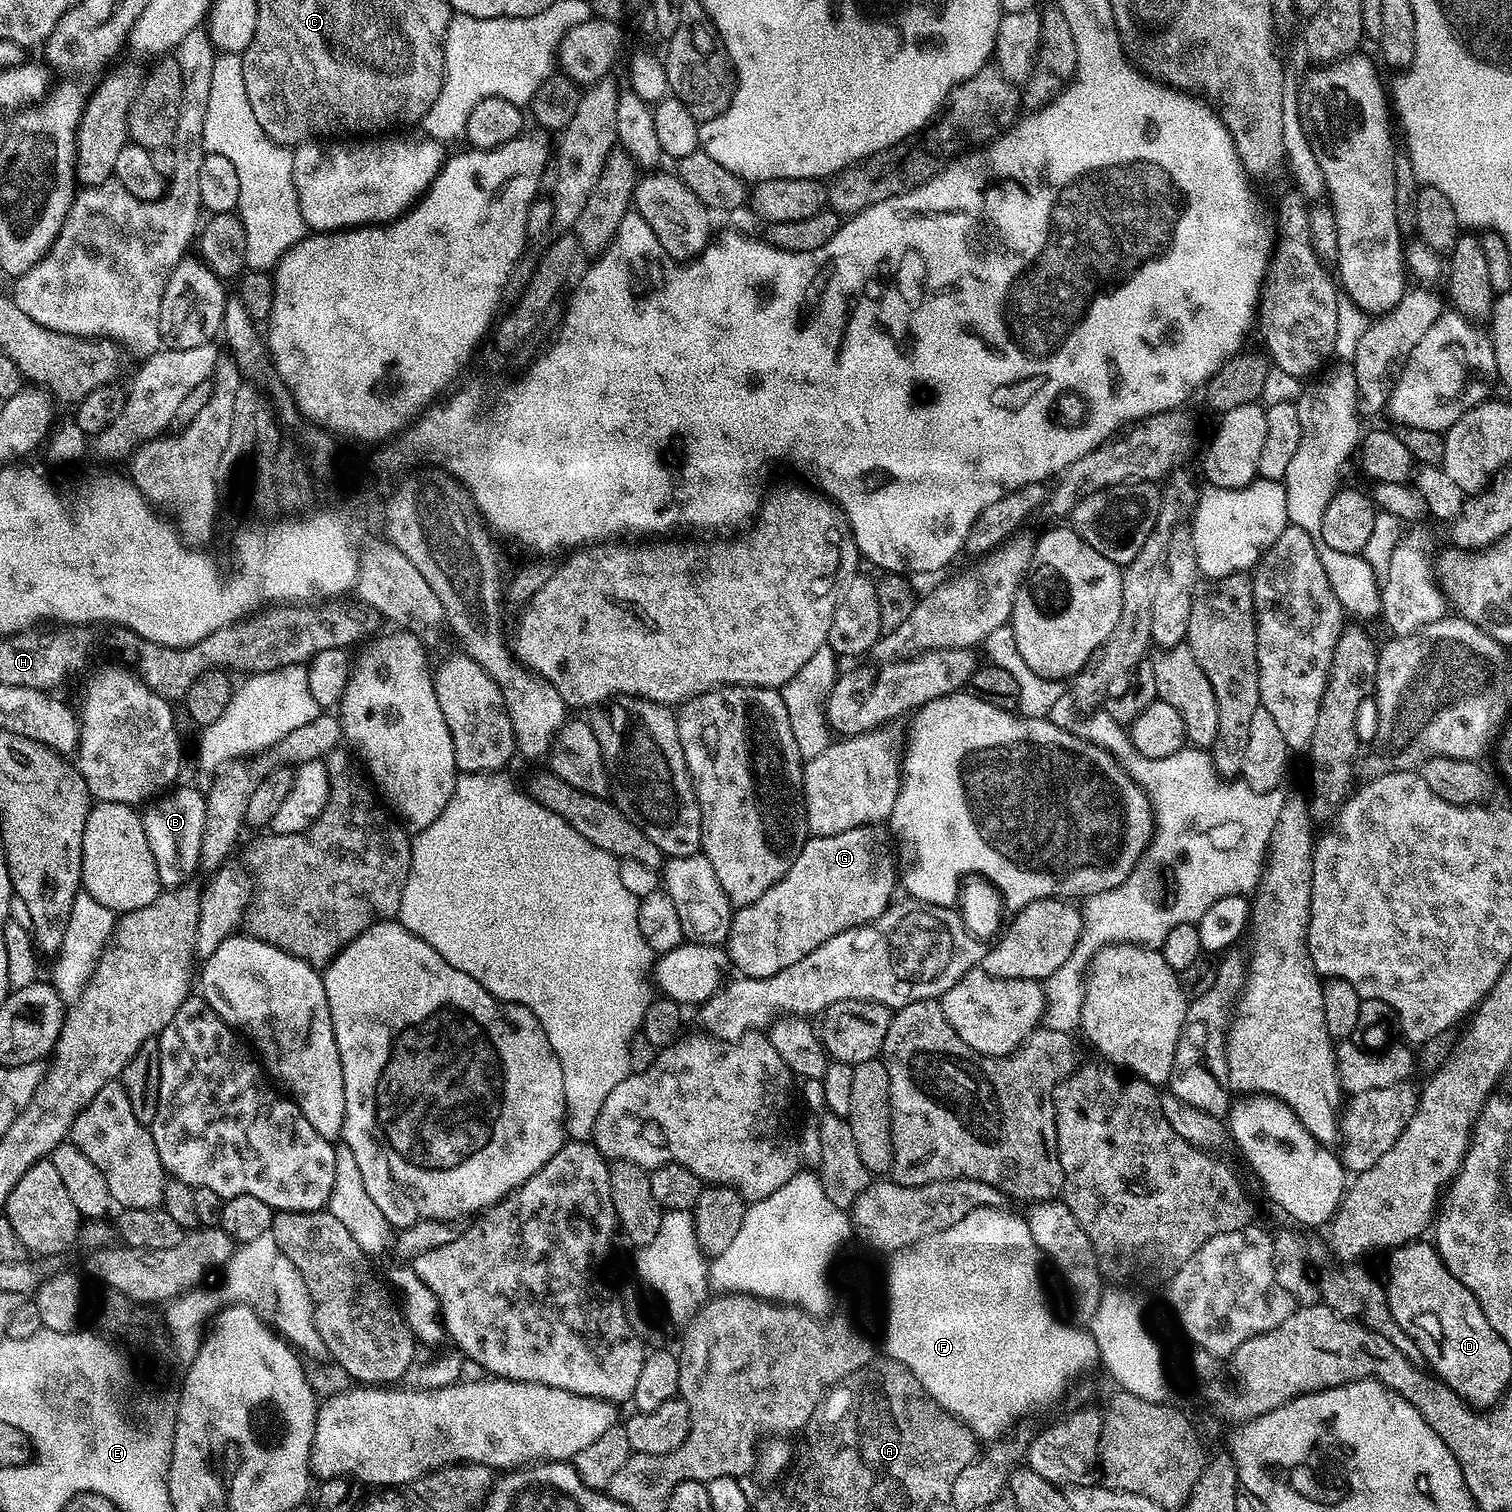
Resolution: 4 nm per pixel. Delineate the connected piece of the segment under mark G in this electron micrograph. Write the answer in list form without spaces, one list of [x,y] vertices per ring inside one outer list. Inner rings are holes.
[[[867,824],[854,830],[842,830],[842,834],[812,836],[802,846],[802,854],[794,858],[794,866],[790,866],[783,878],[770,886],[758,902],[735,909],[726,941],[727,959],[731,967],[733,964],[740,970],[741,977],[770,978],[818,950],[818,946],[834,938],[834,934],[877,920],[893,903],[895,888],[898,888],[898,860],[887,827]]]

